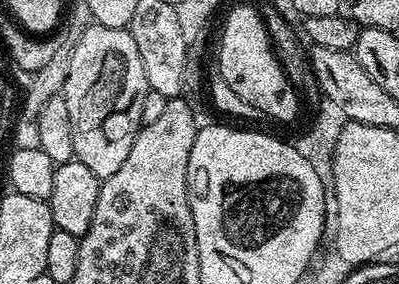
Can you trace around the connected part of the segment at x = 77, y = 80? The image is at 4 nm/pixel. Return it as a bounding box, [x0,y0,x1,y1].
[61,22,148,182]

